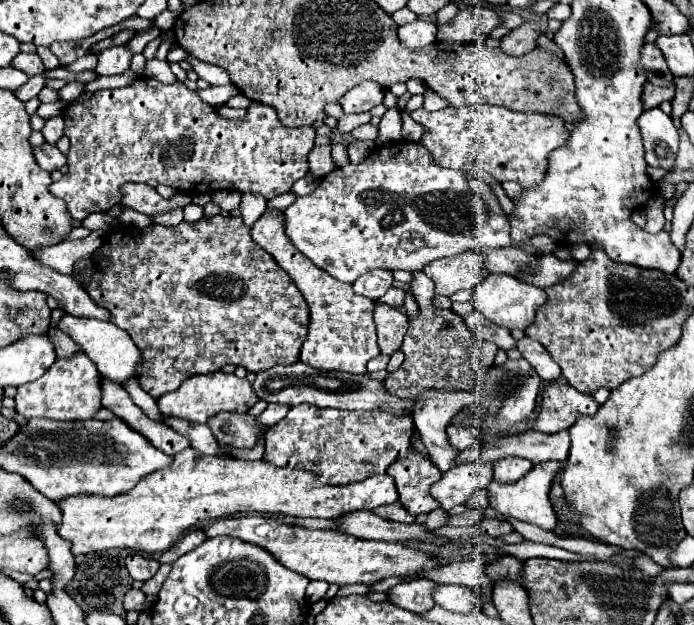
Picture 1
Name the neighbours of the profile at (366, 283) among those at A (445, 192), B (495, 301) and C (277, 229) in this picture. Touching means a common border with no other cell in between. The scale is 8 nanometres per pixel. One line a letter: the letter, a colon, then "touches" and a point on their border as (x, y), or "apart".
A: touches (371, 270)
B: apart
C: touches (361, 294)

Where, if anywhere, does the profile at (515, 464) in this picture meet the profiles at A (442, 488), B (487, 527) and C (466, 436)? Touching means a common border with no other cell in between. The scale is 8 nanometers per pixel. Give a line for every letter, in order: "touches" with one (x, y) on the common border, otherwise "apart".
A: touches (492, 469)
B: apart
C: apart

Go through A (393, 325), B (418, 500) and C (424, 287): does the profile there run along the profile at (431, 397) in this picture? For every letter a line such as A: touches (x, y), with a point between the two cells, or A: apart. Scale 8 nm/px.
A: apart
B: touches (435, 464)
C: touches (443, 390)

